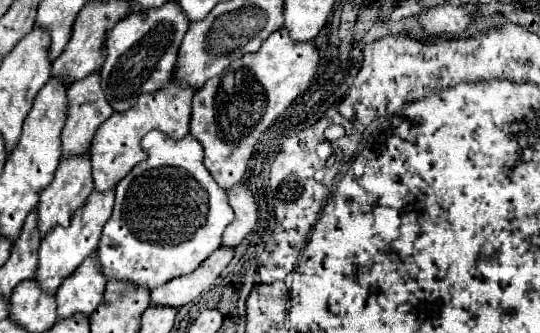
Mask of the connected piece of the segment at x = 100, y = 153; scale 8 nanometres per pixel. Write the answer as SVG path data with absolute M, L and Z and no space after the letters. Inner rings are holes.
M180 80L168 82L168 88L160 88L160 92L148 92L148 96L140 96L140 100L128 112L114 112L98 130L92 140L92 166L94 166L94 188L104 192L114 188L138 162L146 158L140 140L150 130L160 130L168 138L184 138L188 134L188 120L192 114L192 88L184 88Z

